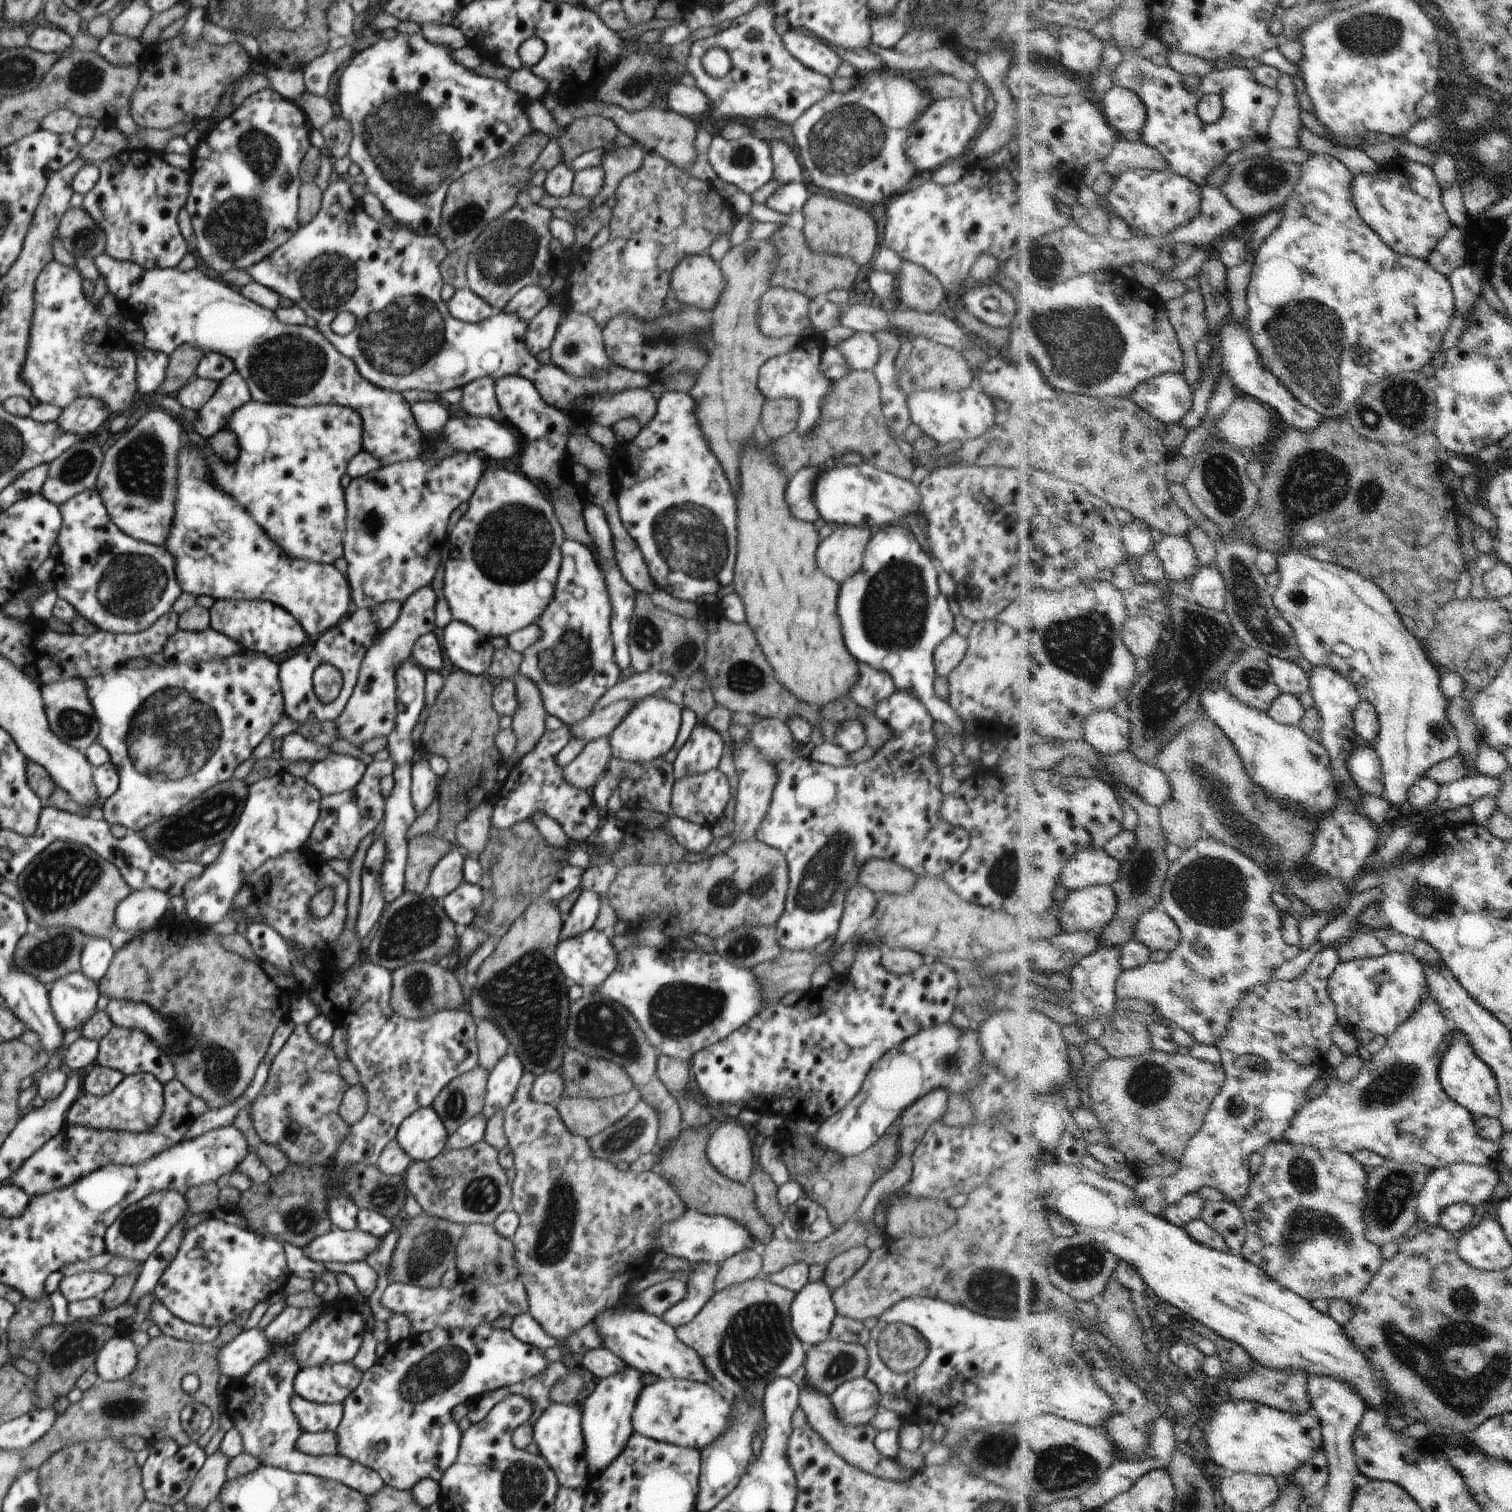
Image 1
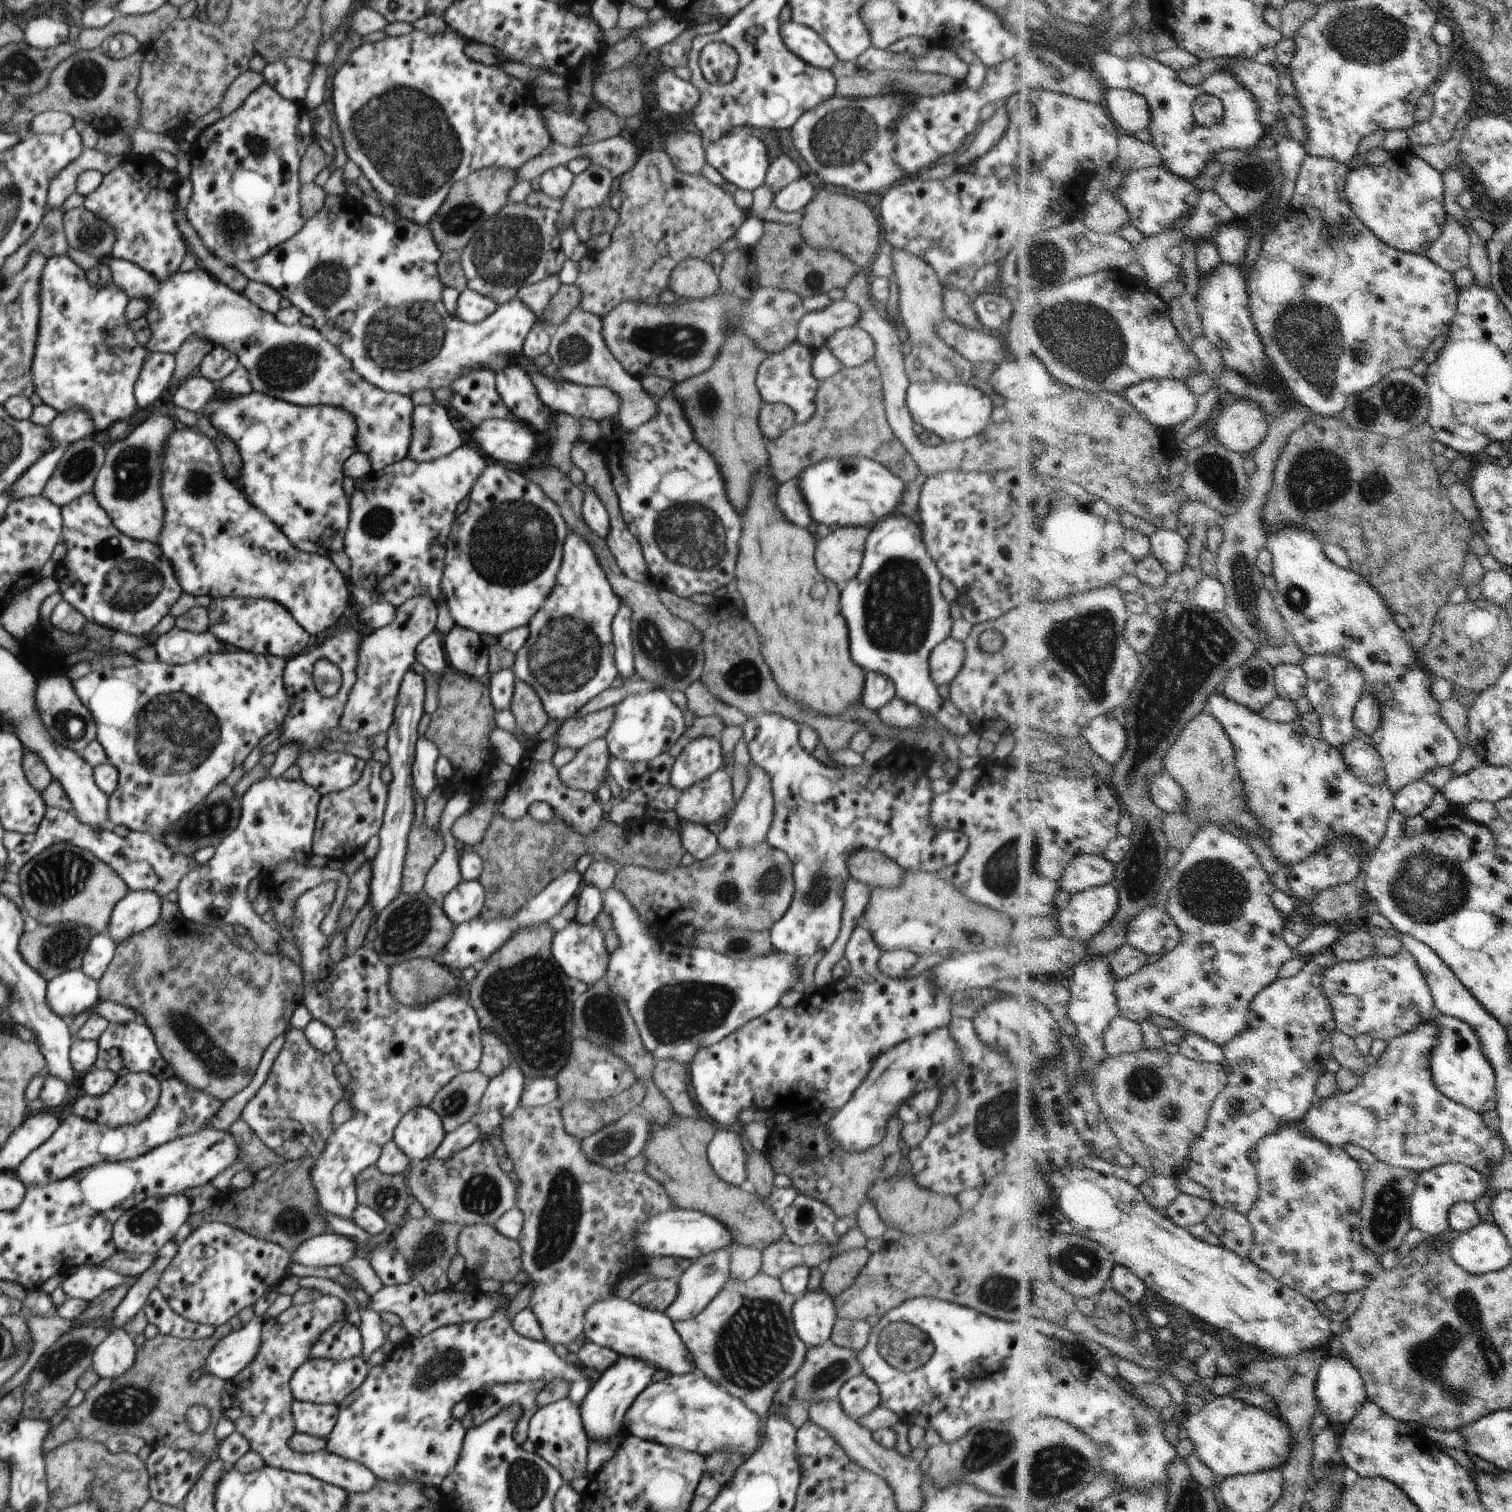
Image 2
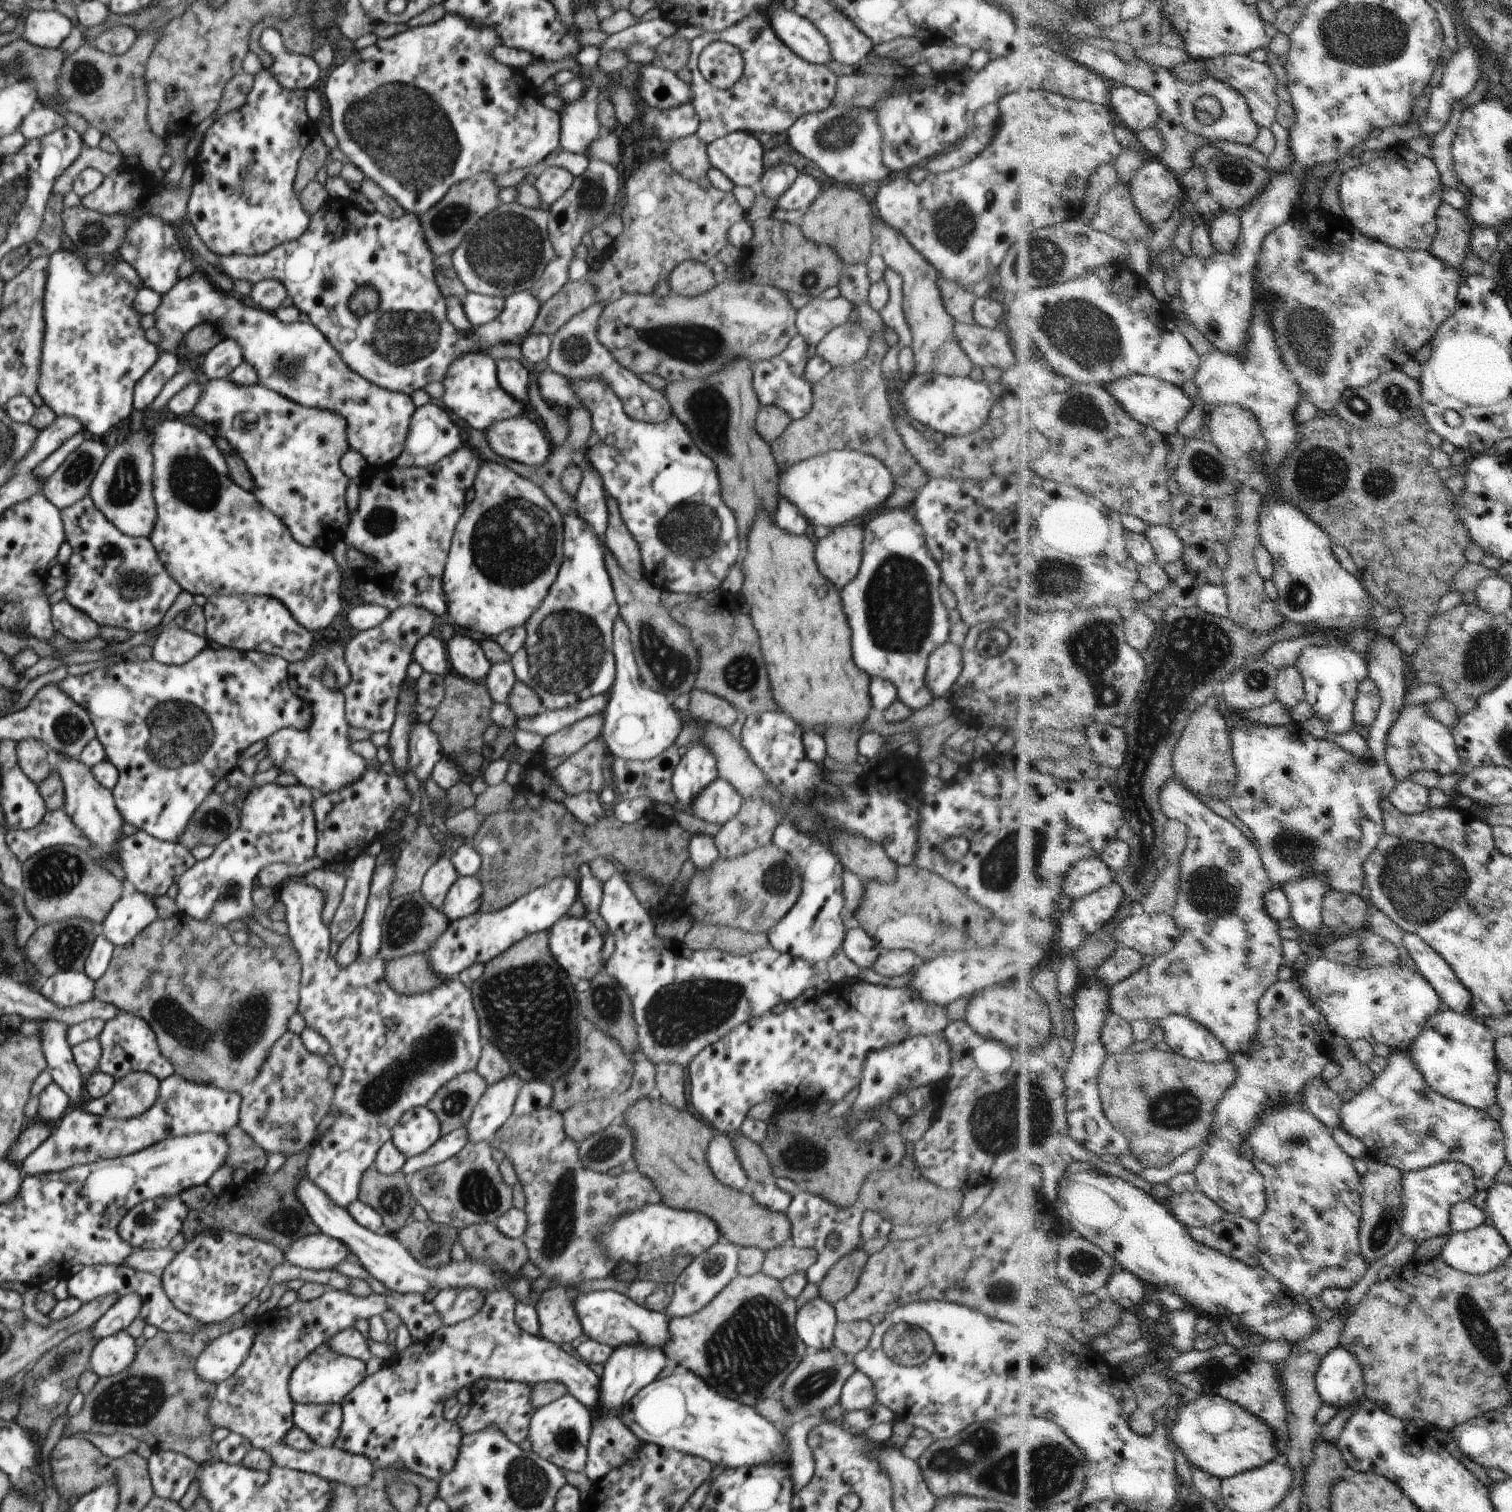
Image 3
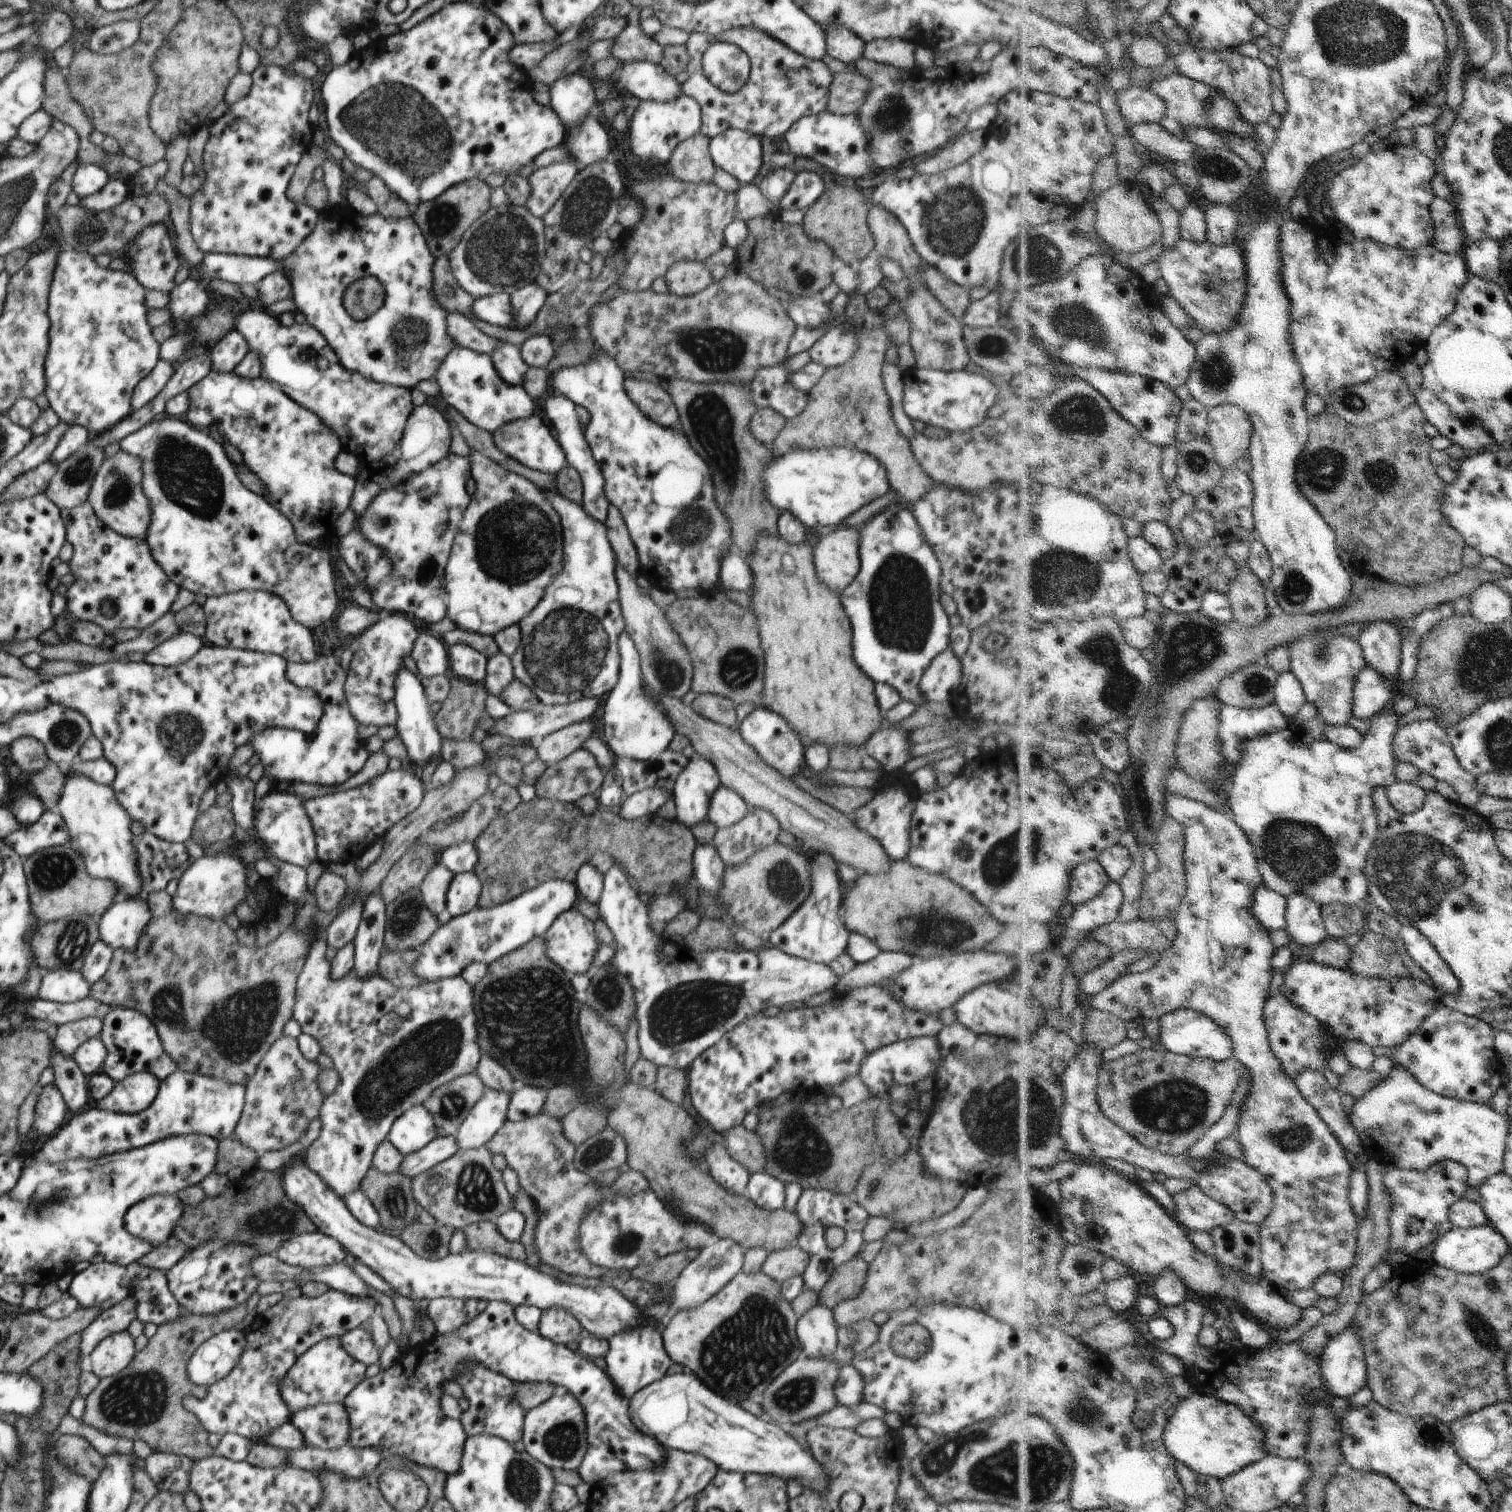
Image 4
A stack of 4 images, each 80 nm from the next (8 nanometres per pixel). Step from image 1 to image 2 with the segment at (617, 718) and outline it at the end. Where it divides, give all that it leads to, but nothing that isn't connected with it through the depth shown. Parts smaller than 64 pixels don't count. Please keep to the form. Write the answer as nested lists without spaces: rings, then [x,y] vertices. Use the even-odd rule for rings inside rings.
[[[609,706],[587,715],[574,716],[561,722],[561,727],[554,735],[559,749],[570,747],[579,751],[586,744],[599,738],[605,738],[613,725],[615,708]]]

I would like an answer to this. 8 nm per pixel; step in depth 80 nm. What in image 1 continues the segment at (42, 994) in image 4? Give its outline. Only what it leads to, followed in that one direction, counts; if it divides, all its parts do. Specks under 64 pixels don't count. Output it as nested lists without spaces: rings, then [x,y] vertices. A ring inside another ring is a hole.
[[[82,972],[66,975],[49,987],[54,1016],[64,1032],[80,1028],[96,1012],[99,986]]]

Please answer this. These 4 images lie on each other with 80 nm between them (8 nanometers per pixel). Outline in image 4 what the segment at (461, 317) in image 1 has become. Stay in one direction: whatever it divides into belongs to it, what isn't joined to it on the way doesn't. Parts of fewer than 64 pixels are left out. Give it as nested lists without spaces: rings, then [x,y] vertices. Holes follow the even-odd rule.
[[[506,293],[475,297],[472,312],[481,321],[504,328],[515,328],[511,298]]]

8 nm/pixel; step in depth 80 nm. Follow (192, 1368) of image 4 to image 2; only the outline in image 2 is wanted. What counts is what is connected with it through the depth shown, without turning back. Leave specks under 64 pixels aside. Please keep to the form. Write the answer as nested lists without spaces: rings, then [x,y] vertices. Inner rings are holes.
[[[254,1317],[240,1330],[219,1340],[207,1357],[202,1373],[210,1371],[211,1375],[219,1376],[225,1381],[242,1372],[254,1360],[261,1347],[262,1323]]]

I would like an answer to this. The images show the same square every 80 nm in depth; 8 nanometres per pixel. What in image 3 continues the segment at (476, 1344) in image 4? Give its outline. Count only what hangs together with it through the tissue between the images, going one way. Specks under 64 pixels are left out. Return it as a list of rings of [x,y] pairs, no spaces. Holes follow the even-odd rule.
[[[508,1289],[488,1293],[486,1302],[476,1314],[453,1325],[442,1325],[425,1339],[414,1341],[404,1350],[396,1351],[383,1363],[380,1370],[367,1375],[339,1402],[342,1407],[342,1422],[333,1447],[353,1455],[366,1456],[375,1470],[409,1471],[431,1481],[439,1481],[454,1468],[464,1435],[457,1421],[449,1421],[445,1417],[445,1402],[456,1397],[459,1389],[470,1390],[483,1379],[518,1381],[531,1386],[542,1381],[554,1381],[565,1384],[568,1394],[589,1408],[594,1416],[585,1464],[588,1478],[593,1483],[597,1482],[608,1471],[617,1469],[625,1460],[632,1460],[646,1443],[642,1444],[639,1438],[626,1428],[619,1416],[607,1416],[604,1419],[595,1416],[598,1391],[601,1391],[599,1377],[575,1353],[566,1353],[559,1345],[541,1335],[534,1336],[524,1332],[515,1321],[516,1305],[516,1298]]]

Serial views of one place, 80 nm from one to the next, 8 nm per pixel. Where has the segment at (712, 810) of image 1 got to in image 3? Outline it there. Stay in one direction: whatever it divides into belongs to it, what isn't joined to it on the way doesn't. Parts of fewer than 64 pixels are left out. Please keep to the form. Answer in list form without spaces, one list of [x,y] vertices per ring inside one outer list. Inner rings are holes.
[[[718,776],[694,797],[687,813],[700,820],[723,825],[738,814],[742,801],[732,784]]]

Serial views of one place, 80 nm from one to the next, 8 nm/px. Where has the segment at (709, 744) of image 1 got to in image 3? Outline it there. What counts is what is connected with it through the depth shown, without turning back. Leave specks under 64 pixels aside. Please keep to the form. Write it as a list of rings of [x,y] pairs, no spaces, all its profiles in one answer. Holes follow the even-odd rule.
[[[696,742],[680,757],[671,785],[686,812],[689,812],[694,797],[718,776],[716,757],[704,743]]]

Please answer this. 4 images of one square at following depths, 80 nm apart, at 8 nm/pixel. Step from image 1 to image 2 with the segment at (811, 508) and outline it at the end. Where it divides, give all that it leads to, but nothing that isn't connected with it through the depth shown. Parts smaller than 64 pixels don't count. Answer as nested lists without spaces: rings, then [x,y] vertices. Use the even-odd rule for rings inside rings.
[[[791,478],[782,483],[778,488],[778,506],[782,508],[782,514],[786,520],[790,520],[796,526],[808,526],[813,518],[808,504],[802,500],[802,494],[798,492],[799,478]]]

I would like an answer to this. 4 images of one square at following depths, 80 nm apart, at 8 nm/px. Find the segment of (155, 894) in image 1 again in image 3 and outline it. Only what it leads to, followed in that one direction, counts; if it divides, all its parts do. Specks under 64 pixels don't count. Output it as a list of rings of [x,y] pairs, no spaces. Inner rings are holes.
[[[123,880],[123,891],[112,910],[99,927],[116,948],[130,944],[145,928],[158,918],[154,897],[138,892],[132,884]]]

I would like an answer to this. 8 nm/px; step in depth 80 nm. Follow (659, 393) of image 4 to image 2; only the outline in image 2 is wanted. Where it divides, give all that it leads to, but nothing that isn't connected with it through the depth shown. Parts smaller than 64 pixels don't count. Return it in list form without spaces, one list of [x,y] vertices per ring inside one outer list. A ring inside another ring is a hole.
[[[580,308],[574,309],[551,336],[551,343],[548,354],[551,356],[551,362],[554,363],[560,374],[566,381],[576,383],[577,385],[586,385],[589,387],[608,387],[612,389],[621,398],[621,407],[619,410],[617,422],[628,432],[634,432],[639,426],[658,415],[658,399],[654,401],[652,397],[643,390],[640,378],[633,377],[628,371],[622,368],[622,365],[614,358],[614,355],[608,350],[605,340],[601,333],[601,318],[595,314],[583,311]]]

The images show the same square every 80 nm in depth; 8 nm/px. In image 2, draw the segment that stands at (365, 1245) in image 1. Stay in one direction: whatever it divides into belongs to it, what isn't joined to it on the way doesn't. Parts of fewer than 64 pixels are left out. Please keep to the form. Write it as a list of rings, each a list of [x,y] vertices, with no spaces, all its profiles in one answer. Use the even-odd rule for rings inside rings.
[[[327,1230],[305,1240],[291,1255],[291,1262],[304,1266],[341,1266],[354,1258],[358,1248],[347,1236]]]

